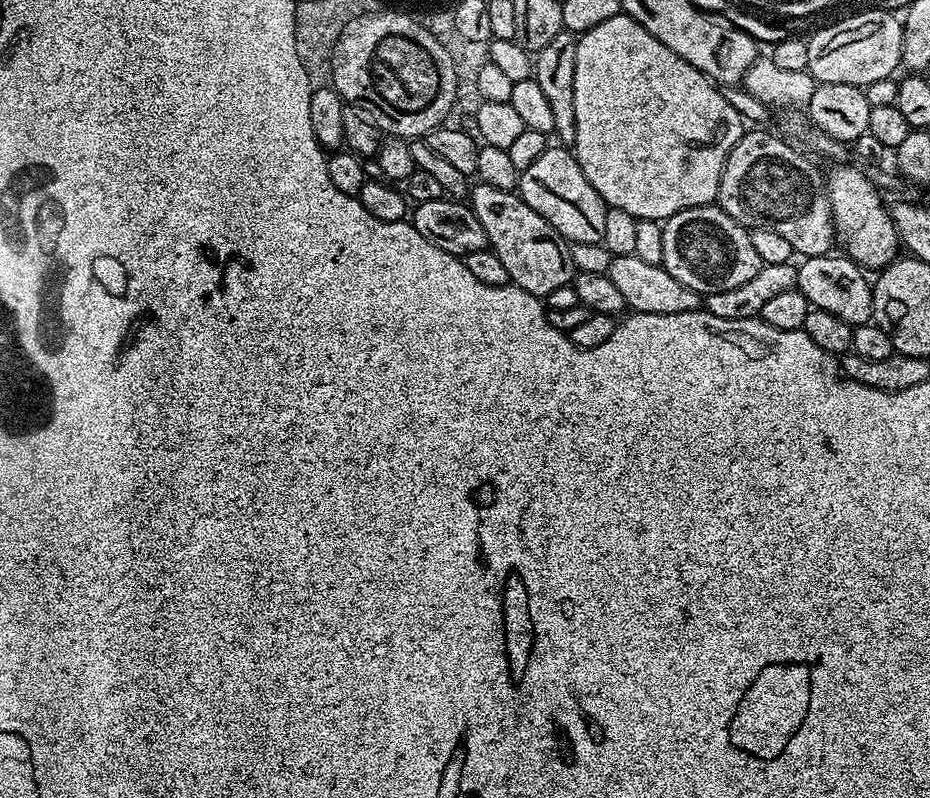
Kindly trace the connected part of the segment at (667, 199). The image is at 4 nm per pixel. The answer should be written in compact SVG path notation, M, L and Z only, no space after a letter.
M621 14L614 18L606 18L606 22L594 26L594 30L583 33L577 39L578 62L574 62L574 122L576 123L576 142L574 155L582 166L582 174L598 190L609 208L626 210L626 214L636 217L637 220L654 220L663 222L669 220L674 214L678 214L687 208L701 208L703 204L712 204L720 194L720 179L726 158L730 150L740 141L740 137L746 131L744 117L726 102L723 91L708 77L702 75L690 62L678 58L674 50L662 46L654 34L650 34L634 18L627 14Z

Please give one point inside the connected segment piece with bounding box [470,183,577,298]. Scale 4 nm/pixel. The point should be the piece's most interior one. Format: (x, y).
(530, 248)

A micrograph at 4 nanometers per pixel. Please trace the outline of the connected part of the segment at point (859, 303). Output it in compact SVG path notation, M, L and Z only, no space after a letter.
M843 254L805 256L796 270L796 287L812 308L826 310L826 314L834 314L842 322L855 326L869 323L874 310L873 281L864 276L867 276L865 269Z

